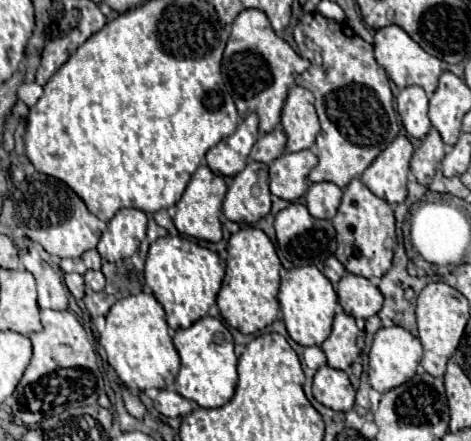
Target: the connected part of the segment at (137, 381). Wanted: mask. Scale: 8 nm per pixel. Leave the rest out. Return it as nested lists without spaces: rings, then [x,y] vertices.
[[[150,291],[118,299],[106,315],[106,329],[100,333],[98,341],[106,351],[110,367],[132,391],[146,391],[150,387],[168,389],[174,385],[180,357],[172,345],[164,309]]]

